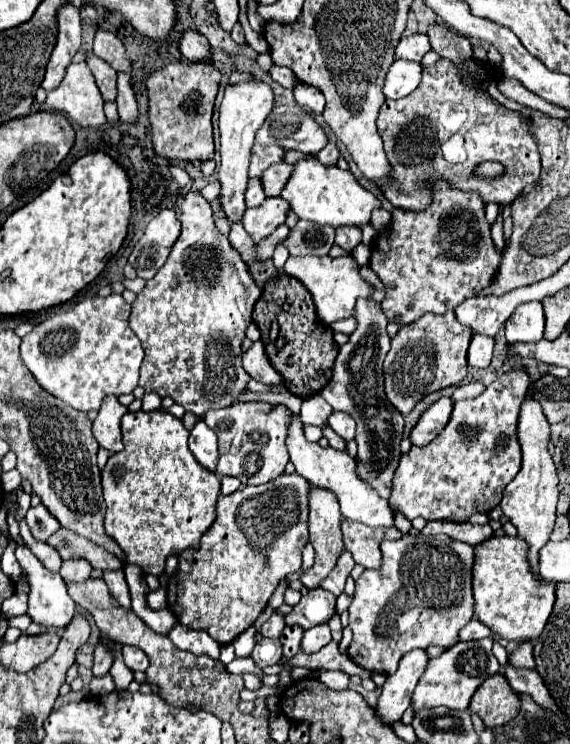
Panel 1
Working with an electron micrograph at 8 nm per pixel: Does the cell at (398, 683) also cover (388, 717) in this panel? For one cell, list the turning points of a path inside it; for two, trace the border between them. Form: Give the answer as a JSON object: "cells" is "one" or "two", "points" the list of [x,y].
{"cells":"one","points":[[398,696]]}

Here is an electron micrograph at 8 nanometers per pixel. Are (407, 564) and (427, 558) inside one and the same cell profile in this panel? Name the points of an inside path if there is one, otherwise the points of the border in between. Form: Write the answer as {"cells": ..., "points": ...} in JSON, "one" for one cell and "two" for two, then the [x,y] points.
{"cells":"one","points":[[417,557]]}

